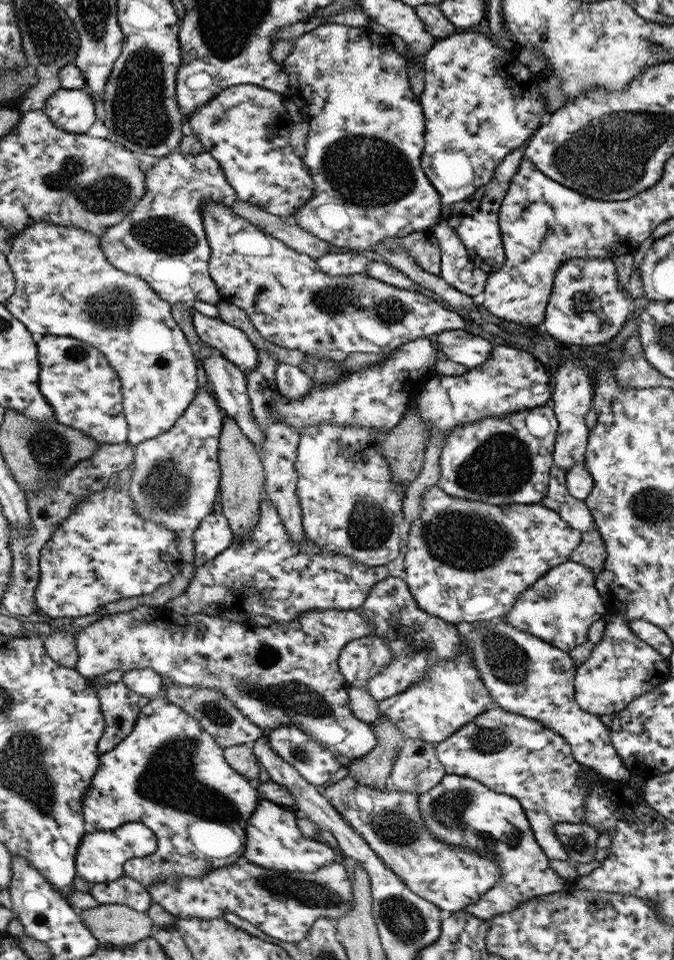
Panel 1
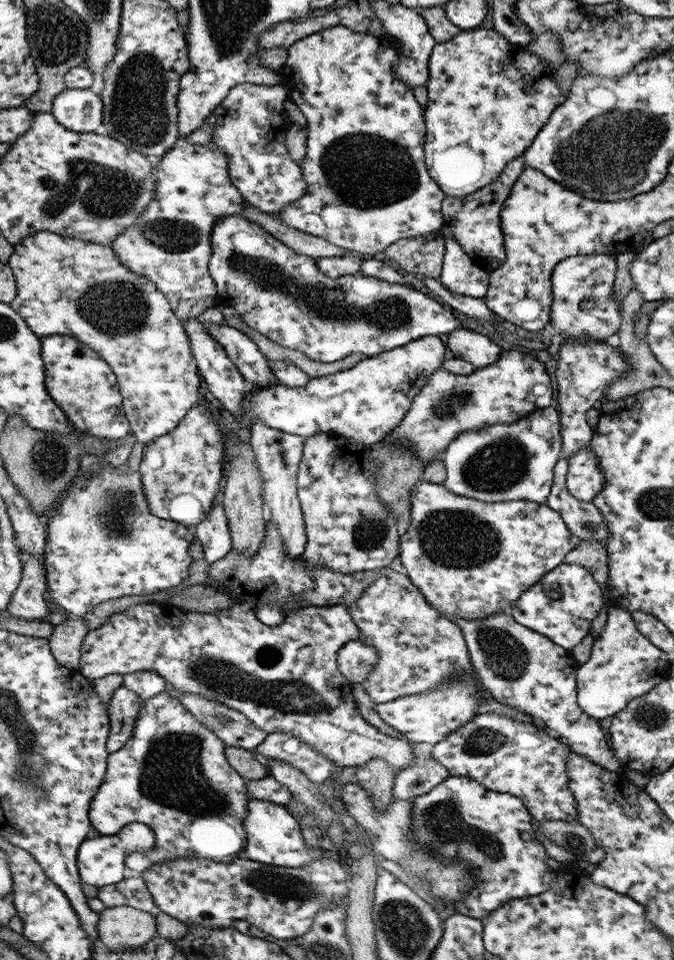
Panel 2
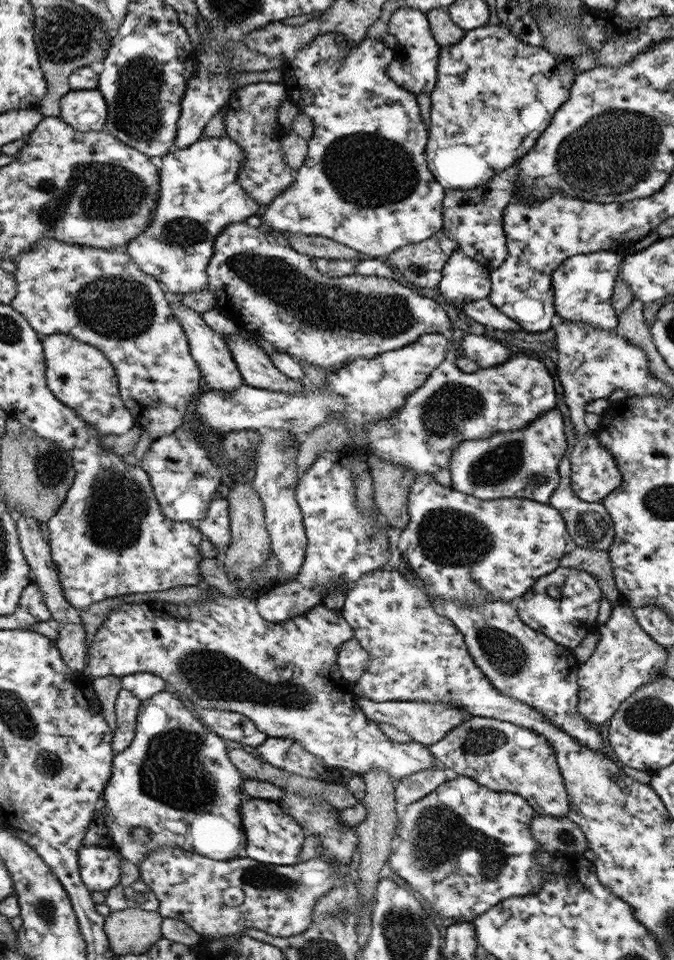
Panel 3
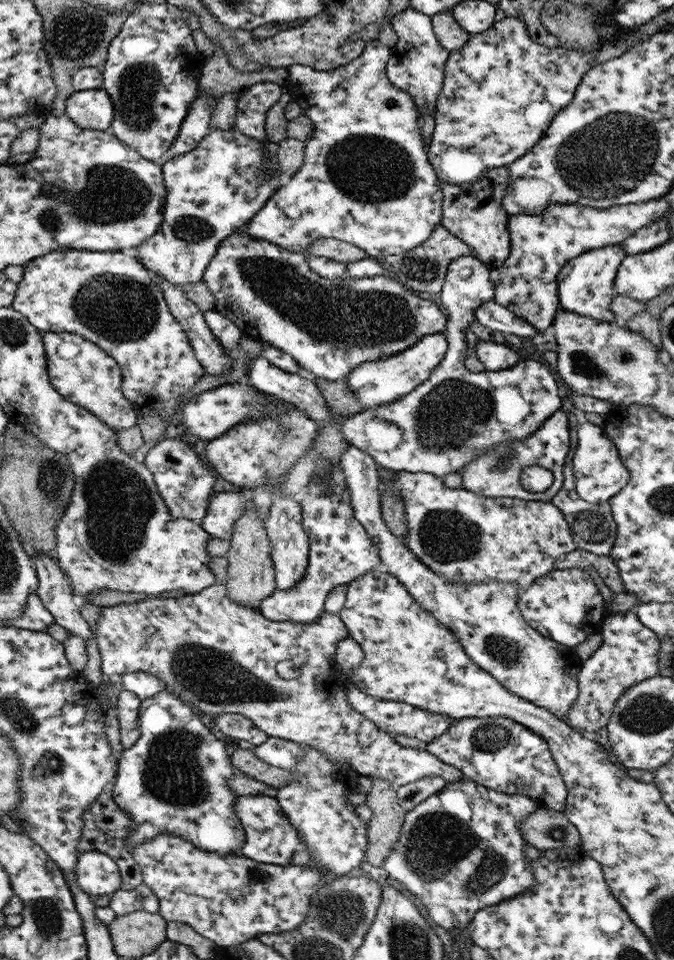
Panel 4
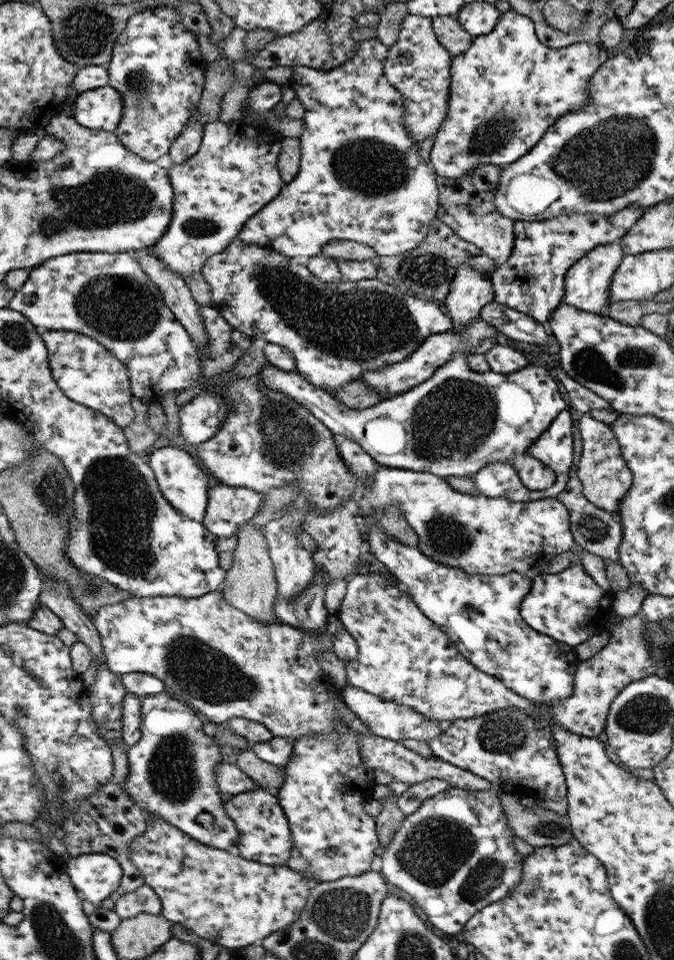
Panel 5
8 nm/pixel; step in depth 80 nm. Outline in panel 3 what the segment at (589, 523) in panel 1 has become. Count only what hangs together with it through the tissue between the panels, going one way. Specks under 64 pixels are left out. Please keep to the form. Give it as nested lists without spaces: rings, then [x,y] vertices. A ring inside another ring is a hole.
[[[569,458],[561,460],[559,466],[559,475],[562,477],[559,486],[555,488],[554,494],[550,495],[549,504],[555,506],[563,515],[563,519],[567,523],[568,532],[575,539],[577,546],[591,546],[595,549],[607,550],[612,544],[615,530],[611,516],[605,506],[599,501],[584,502],[580,500],[571,487],[571,464]]]

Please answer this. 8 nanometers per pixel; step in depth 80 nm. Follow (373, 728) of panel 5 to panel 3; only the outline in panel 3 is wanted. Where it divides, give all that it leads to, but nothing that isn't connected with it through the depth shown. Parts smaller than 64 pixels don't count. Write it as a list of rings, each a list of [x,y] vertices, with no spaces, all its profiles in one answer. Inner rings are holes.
[[[355,697],[358,706],[363,710],[368,718],[376,724],[388,724],[397,730],[408,734],[410,738],[426,747],[436,744],[447,736],[448,732],[463,724],[468,719],[467,714],[451,704],[423,703],[422,701],[372,701],[365,697]]]

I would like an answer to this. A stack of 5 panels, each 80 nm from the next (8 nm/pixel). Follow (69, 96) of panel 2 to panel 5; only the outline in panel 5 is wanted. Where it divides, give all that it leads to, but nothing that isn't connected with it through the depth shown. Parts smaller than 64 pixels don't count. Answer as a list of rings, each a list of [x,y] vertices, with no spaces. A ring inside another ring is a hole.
[[[111,86],[81,92],[73,100],[75,120],[86,128],[114,132],[123,113],[120,93]]]

